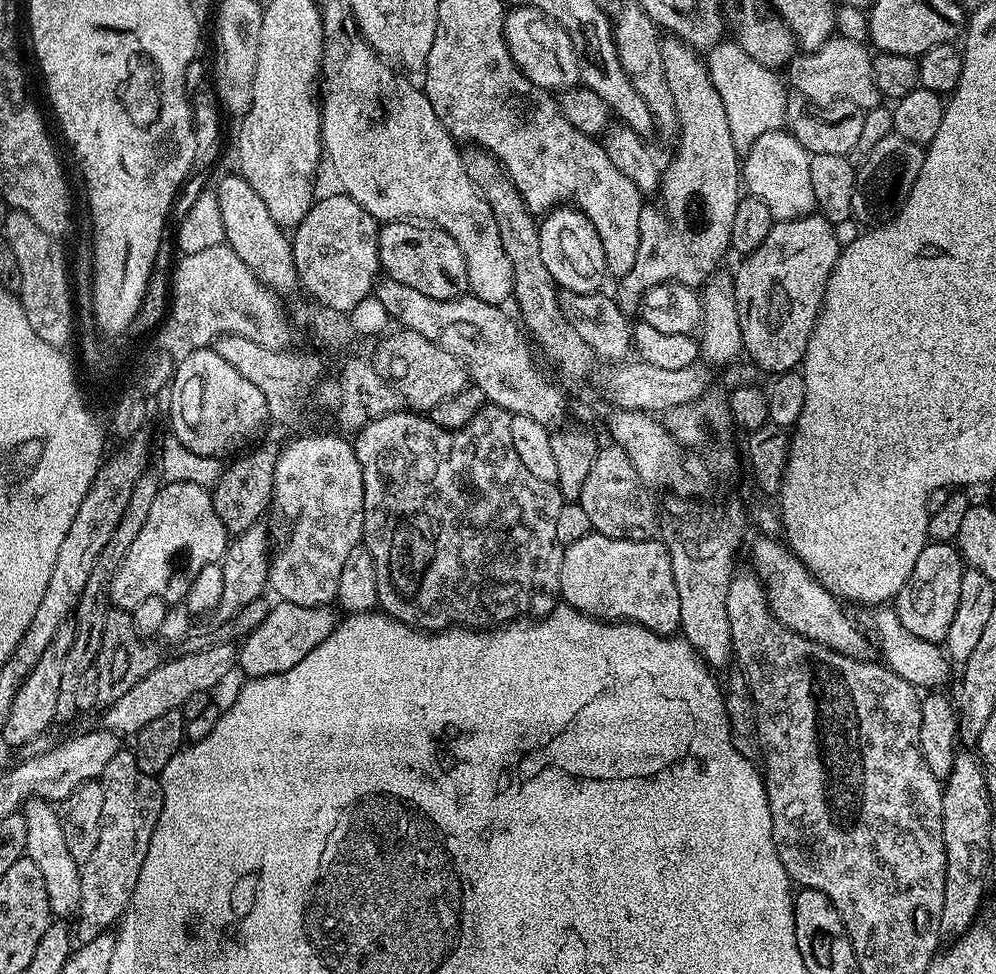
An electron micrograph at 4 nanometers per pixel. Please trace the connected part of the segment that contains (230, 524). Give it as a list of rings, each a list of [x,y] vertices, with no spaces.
[[[264,444],[253,452],[245,451],[245,456],[237,455],[232,465],[225,467],[220,473],[218,482],[211,489],[214,510],[218,518],[222,518],[222,526],[230,534],[239,534],[255,524],[261,523],[264,510],[273,501],[274,489],[278,479],[277,445]]]

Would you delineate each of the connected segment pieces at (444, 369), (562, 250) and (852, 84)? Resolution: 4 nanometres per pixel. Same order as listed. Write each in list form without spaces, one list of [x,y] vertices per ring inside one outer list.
[[[400,328],[381,335],[377,340],[380,341],[377,342],[372,356],[370,355],[370,363],[394,389],[397,397],[403,403],[404,400],[408,403],[405,405],[411,411],[426,414],[434,406],[438,406],[438,402],[469,387],[468,371],[464,369],[462,362],[458,362],[454,354],[442,350],[442,346],[434,346],[434,342],[422,338],[422,334],[409,328]]]
[[[561,206],[553,208],[539,221],[540,241],[544,247],[544,261],[546,270],[550,270],[553,280],[566,292],[595,292],[601,287],[600,283],[606,280],[602,242],[598,242],[598,232],[586,214],[582,214],[575,206]]]
[[[833,35],[832,39],[826,41],[818,50],[797,55],[787,65],[787,72],[787,83],[793,89],[796,87],[808,99],[805,101],[809,105],[845,100],[854,102],[854,106],[865,110],[881,107],[882,97],[874,82],[872,56],[869,49],[864,44],[850,42],[850,38],[845,36]]]

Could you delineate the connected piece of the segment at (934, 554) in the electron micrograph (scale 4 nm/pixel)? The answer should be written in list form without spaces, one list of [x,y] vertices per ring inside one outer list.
[[[929,542],[925,544],[910,578],[896,596],[894,609],[898,618],[917,638],[939,645],[950,634],[950,625],[954,623],[954,614],[958,611],[958,593],[962,591],[962,574],[966,565],[960,555],[959,547],[951,543]]]

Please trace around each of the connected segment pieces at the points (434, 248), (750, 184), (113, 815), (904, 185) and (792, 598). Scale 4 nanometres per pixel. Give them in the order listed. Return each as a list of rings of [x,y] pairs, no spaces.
[[[389,220],[379,225],[376,241],[380,267],[387,279],[402,282],[402,286],[410,286],[426,294],[426,298],[452,300],[468,292],[466,258],[462,258],[458,242],[454,242],[454,238],[450,238],[450,234],[442,229],[425,226],[420,222]]]
[[[788,130],[762,134],[746,149],[742,156],[742,184],[747,195],[766,202],[773,221],[798,220],[816,208],[814,185],[810,183],[810,154]]]
[[[135,751],[116,752],[114,758],[106,762],[106,770],[98,783],[102,786],[98,846],[94,846],[90,858],[80,864],[80,910],[74,932],[77,937],[80,935],[81,941],[98,938],[123,917],[136,888],[138,874],[142,870],[142,862],[158,822],[158,814],[162,810],[160,781],[157,777],[138,770]]]
[[[895,134],[882,138],[870,154],[856,169],[856,193],[852,203],[852,219],[861,226],[878,228],[893,220],[910,194],[914,182],[918,178],[918,170],[922,170],[925,149],[914,142],[906,142],[906,138]]]
[[[757,535],[752,544],[751,571],[759,578],[768,596],[768,604],[773,614],[784,625],[806,638],[810,638],[847,656],[867,657],[868,640],[856,629],[856,624],[840,609],[841,601],[833,596],[828,589],[823,588],[808,568],[802,563],[790,548],[780,544],[775,535]]]

